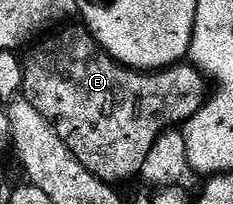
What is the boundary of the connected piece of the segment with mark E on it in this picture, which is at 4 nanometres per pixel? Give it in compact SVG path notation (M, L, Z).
M64 28L57 30L62 32L54 31L45 38L50 40L42 39L38 48L28 49L29 57L24 57L21 77L27 102L31 102L31 106L35 106L35 110L39 110L39 114L43 114L43 118L55 126L55 134L67 142L67 150L71 150L71 154L83 162L87 171L100 180L118 182L117 180L129 180L132 176L142 175L151 148L159 142L161 135L166 130L184 126L205 105L211 95L210 81L200 68L194 68L189 62L174 64L171 68L157 70L152 74L130 70L118 64L97 43L88 28Z

